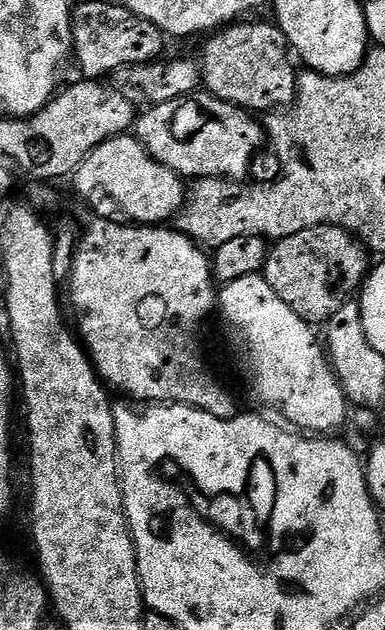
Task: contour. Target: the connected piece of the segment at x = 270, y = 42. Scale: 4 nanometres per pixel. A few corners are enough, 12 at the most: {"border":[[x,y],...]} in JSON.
{"border":[[272,21],[202,48],[204,89],[250,112],[294,105],[299,70]]}

